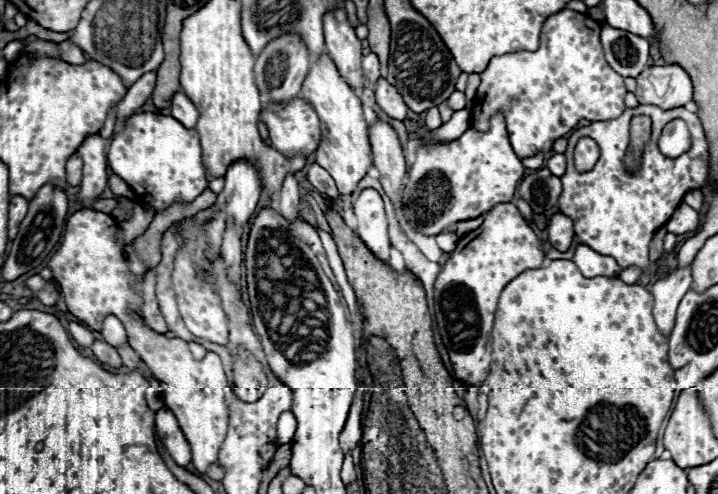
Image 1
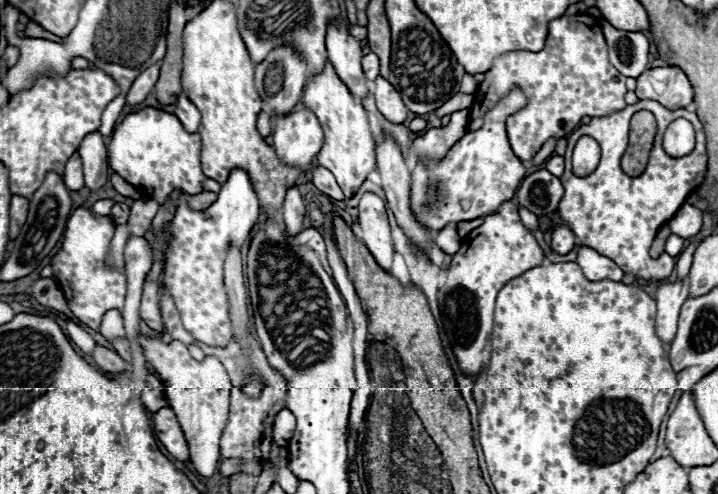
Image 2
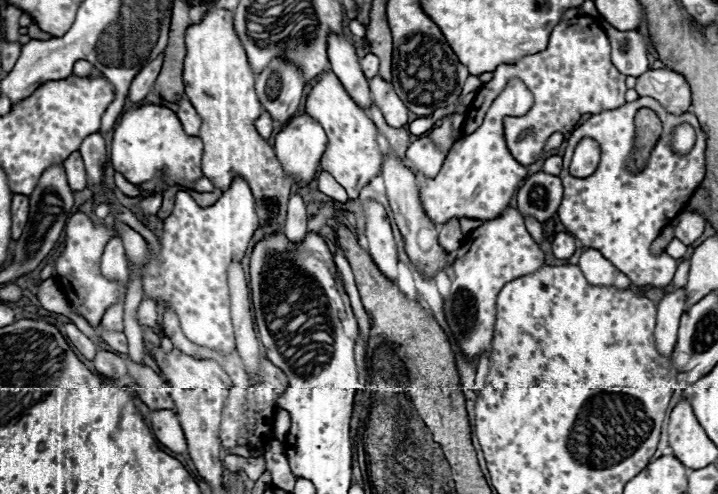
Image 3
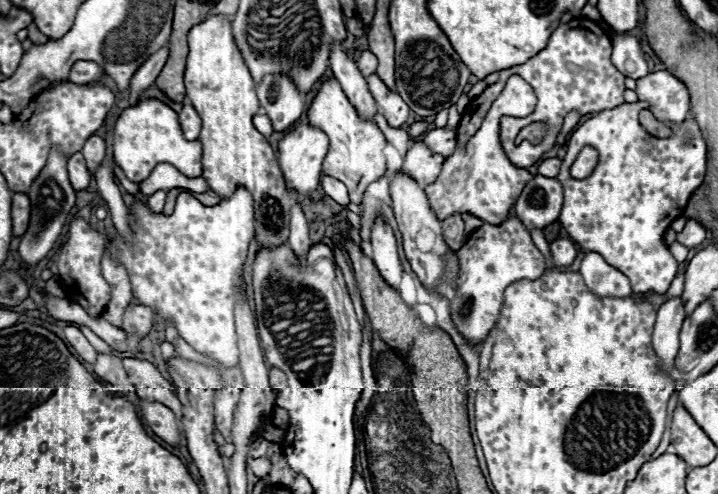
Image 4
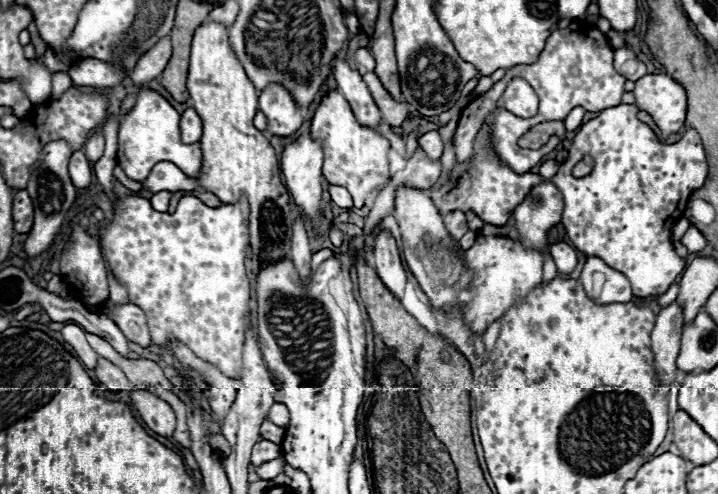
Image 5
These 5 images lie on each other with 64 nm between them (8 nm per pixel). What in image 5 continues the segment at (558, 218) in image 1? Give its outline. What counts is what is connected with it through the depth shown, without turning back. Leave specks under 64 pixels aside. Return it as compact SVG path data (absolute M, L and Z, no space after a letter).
M564 242L552 244L552 246L550 246L550 254L552 254L552 258L554 258L560 274L570 276L570 274L574 272L574 268L576 268L576 264L578 264L578 256L576 256L576 250L574 250L572 246L568 246L568 244L564 244Z

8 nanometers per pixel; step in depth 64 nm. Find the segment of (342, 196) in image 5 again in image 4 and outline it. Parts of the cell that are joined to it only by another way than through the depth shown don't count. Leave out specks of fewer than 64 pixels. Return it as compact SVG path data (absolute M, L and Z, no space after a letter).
M322 176L322 188L324 192L334 200L338 202L340 206L348 206L350 204L350 198L348 198L348 190L342 182L336 182L334 178L328 178L328 176Z

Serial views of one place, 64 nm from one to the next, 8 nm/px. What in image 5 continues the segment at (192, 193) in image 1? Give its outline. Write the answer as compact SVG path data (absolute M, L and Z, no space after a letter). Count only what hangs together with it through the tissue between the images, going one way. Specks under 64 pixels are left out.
M146 86L140 88L136 106L130 110L130 114L120 118L120 128L118 128L118 164L128 174L128 178L144 182L154 164L162 160L174 162L190 178L194 178L200 172L200 162L202 162L200 146L184 144L180 140L178 122L180 122L180 112L176 112L176 108L164 96Z

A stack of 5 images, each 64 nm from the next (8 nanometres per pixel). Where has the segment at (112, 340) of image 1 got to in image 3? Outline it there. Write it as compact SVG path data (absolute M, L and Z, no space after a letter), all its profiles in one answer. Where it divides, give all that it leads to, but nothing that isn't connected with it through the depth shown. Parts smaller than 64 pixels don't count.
M124 302L112 304L102 318L102 326L108 326L108 330L122 330L122 316L124 316Z

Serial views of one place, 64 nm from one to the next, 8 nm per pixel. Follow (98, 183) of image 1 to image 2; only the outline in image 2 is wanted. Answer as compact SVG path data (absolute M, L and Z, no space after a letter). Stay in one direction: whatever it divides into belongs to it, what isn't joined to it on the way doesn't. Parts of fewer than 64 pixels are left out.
M100 132L88 134L82 140L78 154L84 162L84 184L86 184L86 188L90 188L92 192L102 188L106 182L104 172L108 168L108 154L106 154L106 144L104 144L102 134Z

